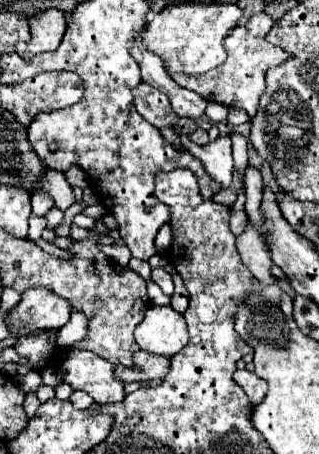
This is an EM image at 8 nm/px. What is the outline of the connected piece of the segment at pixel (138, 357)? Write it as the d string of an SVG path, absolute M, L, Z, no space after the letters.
M137 351L133 355L133 365L123 367L115 365L115 377L123 383L139 383L139 381L151 381L161 379L169 371L169 357L151 355L147 351Z

